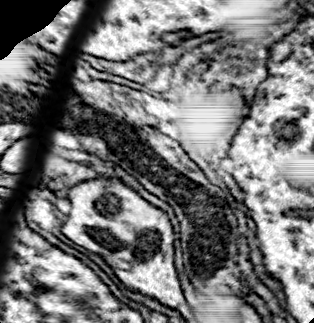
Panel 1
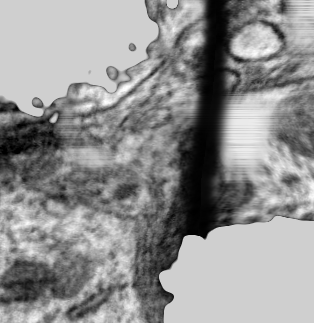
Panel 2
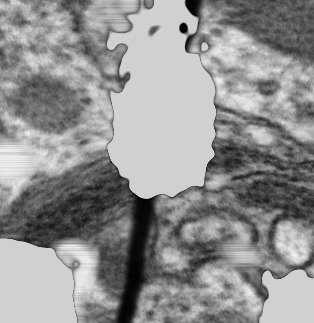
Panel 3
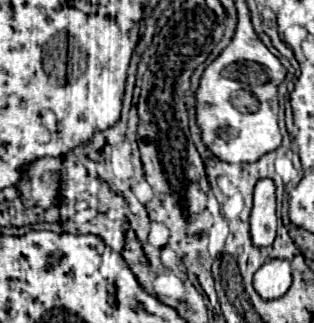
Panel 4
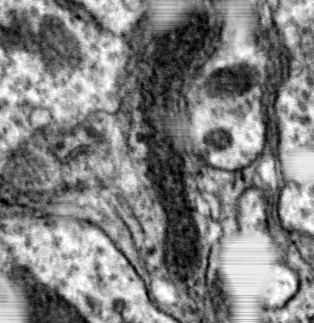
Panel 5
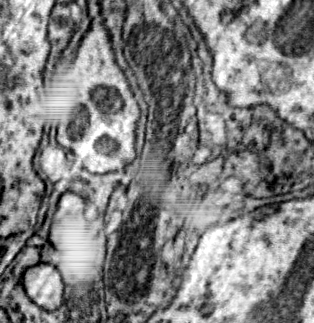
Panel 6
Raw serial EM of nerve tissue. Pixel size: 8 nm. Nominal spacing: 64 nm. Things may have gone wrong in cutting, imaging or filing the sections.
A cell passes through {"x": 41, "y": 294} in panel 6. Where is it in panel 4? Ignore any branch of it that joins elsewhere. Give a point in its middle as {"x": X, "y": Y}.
{"x": 272, "y": 280}

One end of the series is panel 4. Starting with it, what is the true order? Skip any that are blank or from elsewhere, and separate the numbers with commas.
4, 3, 5, 2, 1, 6

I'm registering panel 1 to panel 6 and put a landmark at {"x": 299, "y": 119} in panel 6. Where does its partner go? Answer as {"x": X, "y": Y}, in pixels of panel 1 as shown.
{"x": 274, "y": 84}

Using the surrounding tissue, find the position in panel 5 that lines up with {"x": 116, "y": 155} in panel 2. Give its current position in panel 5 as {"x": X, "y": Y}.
{"x": 98, "y": 173}

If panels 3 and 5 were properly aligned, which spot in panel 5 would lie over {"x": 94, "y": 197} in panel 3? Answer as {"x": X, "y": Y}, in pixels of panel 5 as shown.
{"x": 166, "y": 75}

